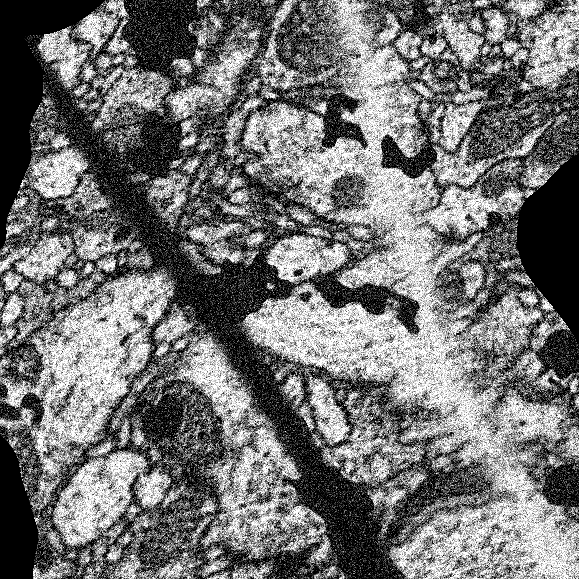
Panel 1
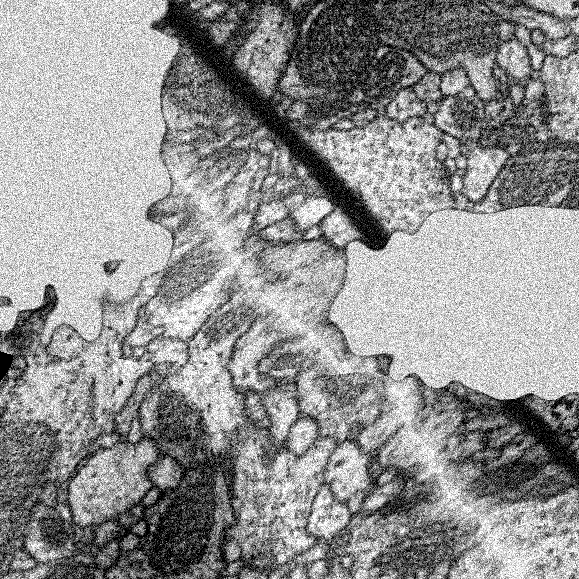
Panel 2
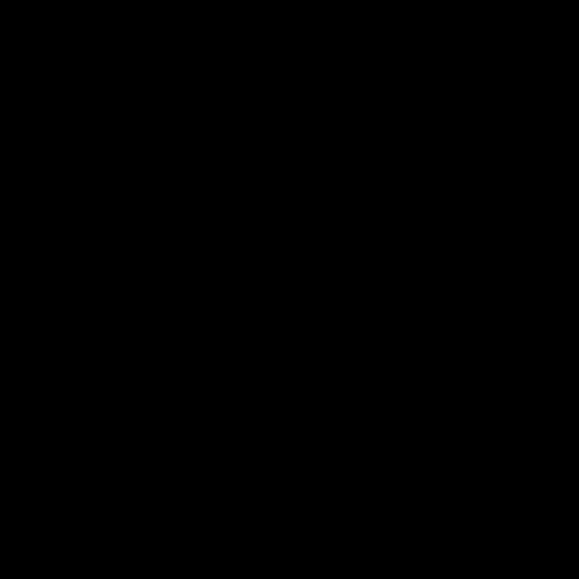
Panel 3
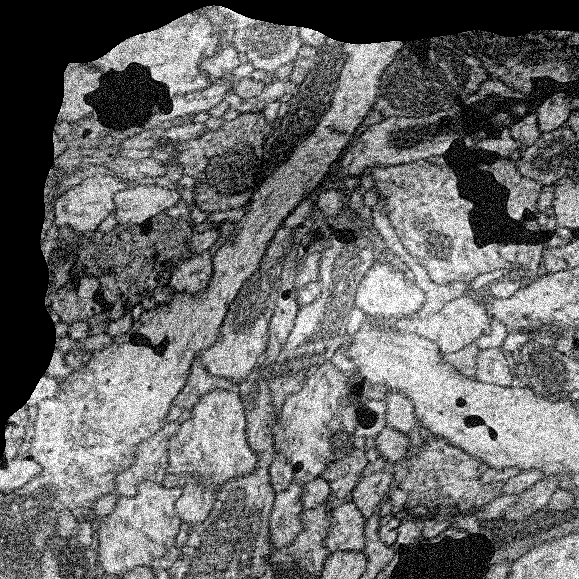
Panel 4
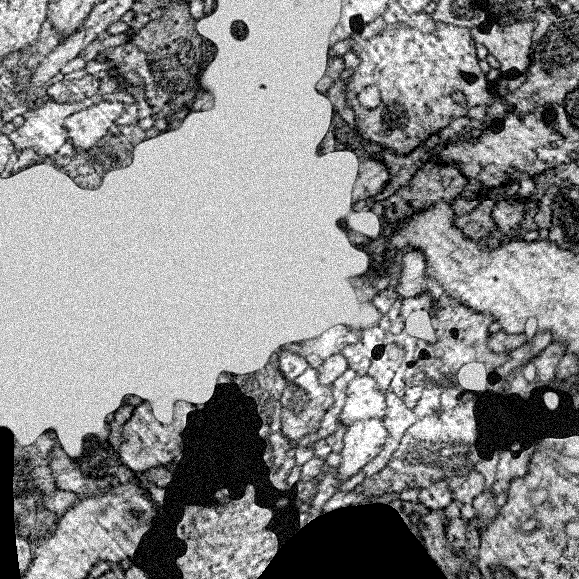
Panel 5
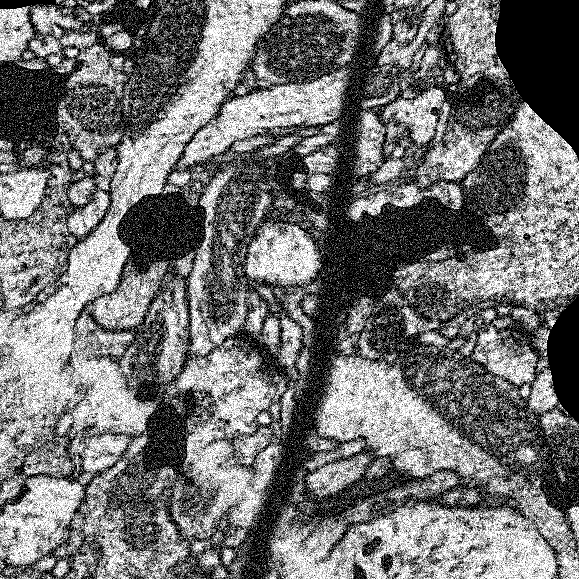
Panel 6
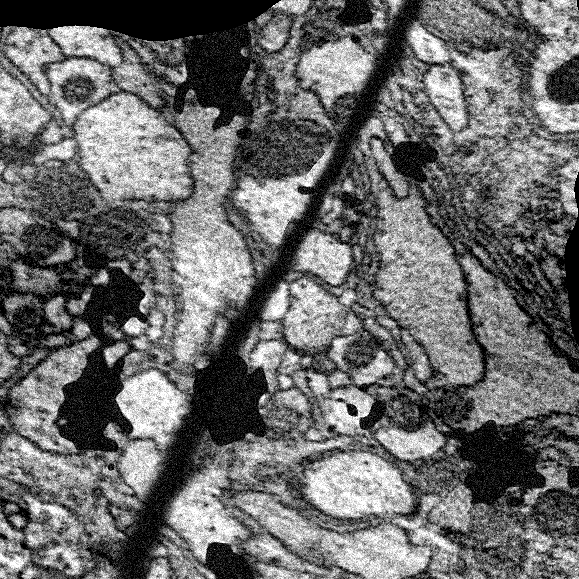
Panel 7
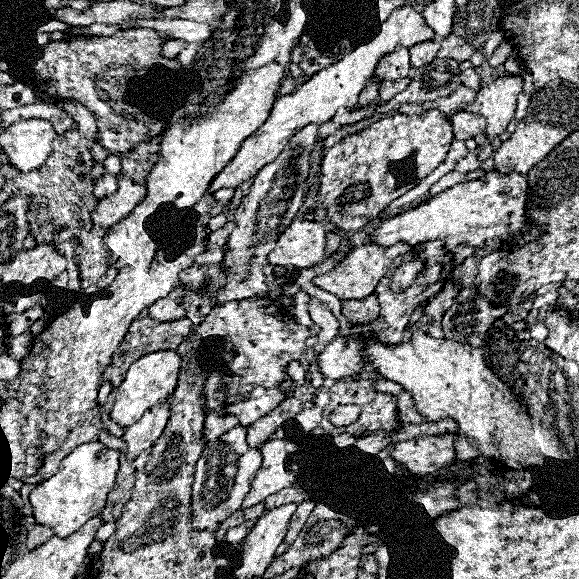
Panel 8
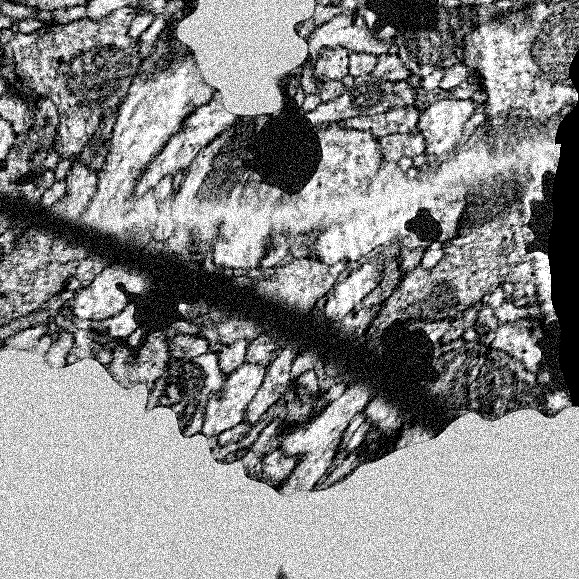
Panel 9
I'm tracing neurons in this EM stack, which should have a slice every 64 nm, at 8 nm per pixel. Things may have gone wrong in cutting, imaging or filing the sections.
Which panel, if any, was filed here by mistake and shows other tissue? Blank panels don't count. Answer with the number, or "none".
7

